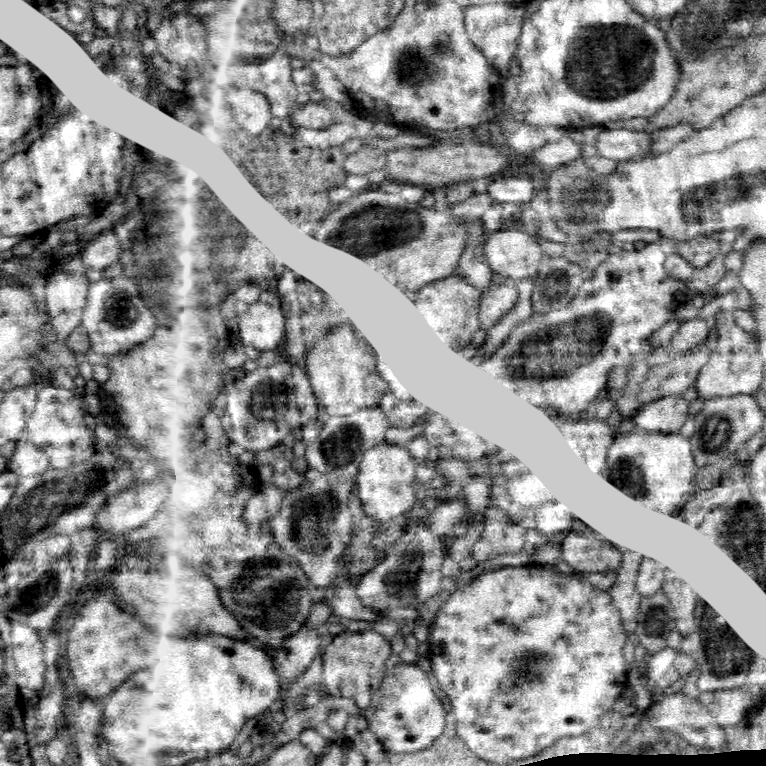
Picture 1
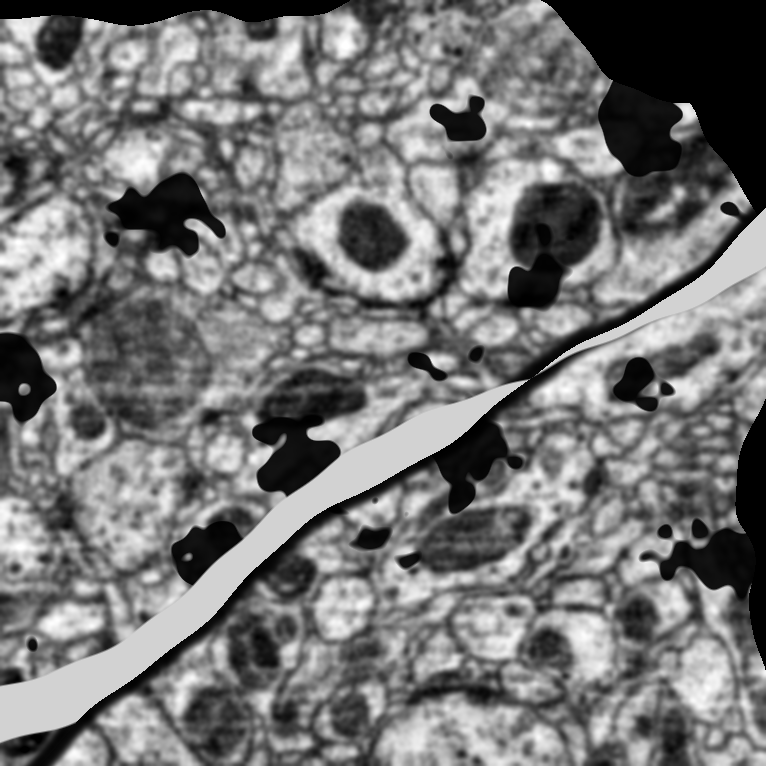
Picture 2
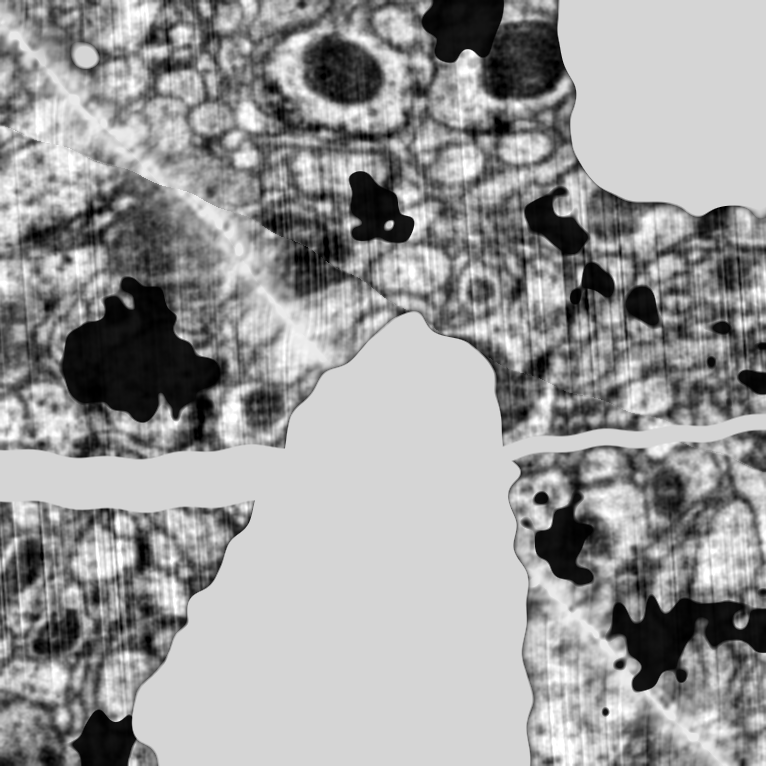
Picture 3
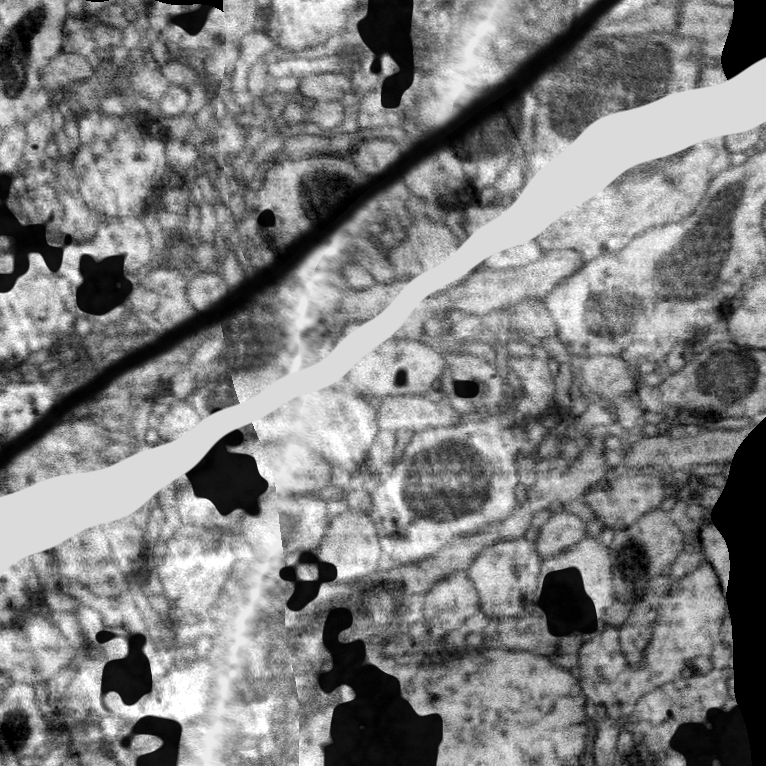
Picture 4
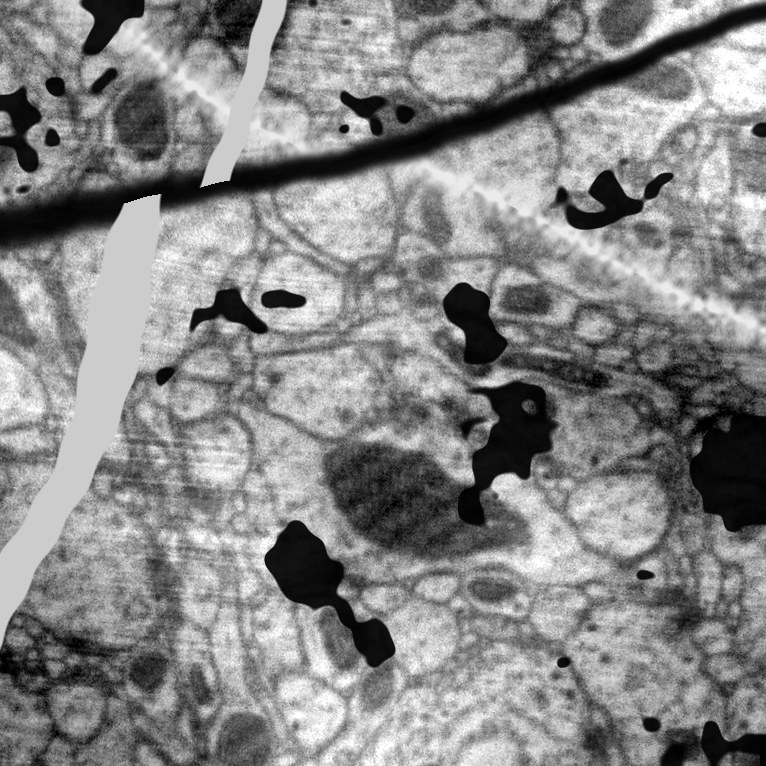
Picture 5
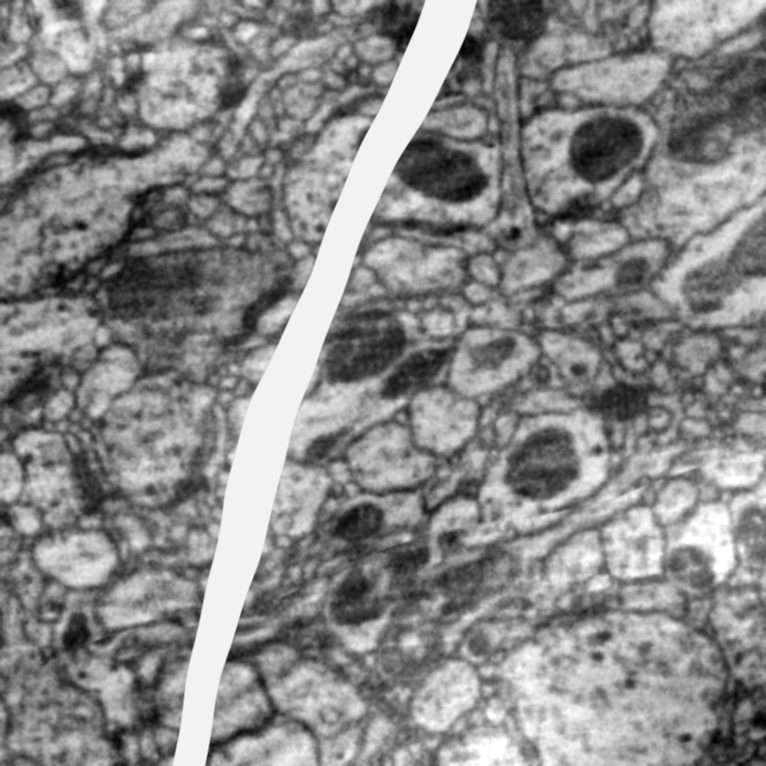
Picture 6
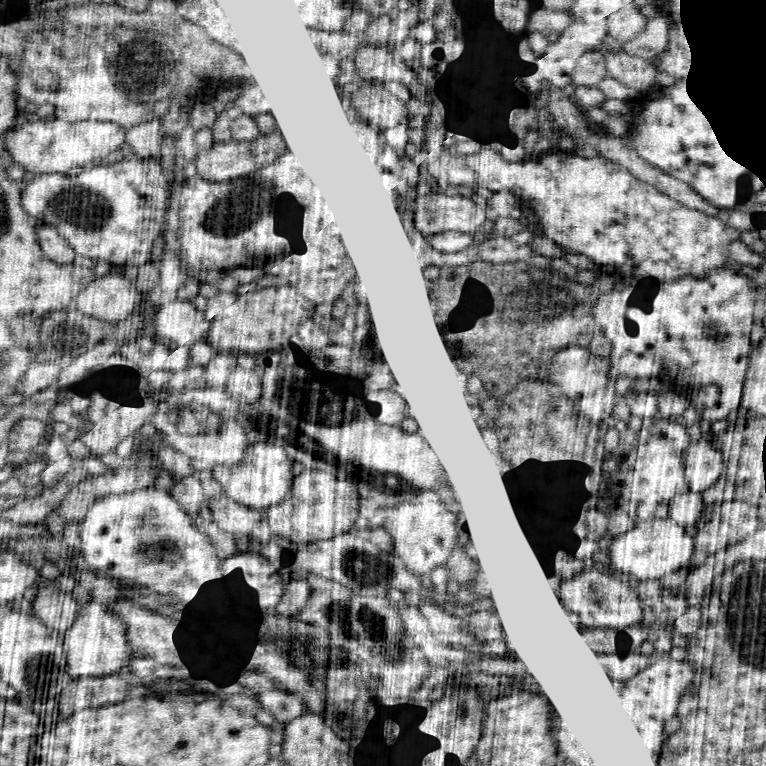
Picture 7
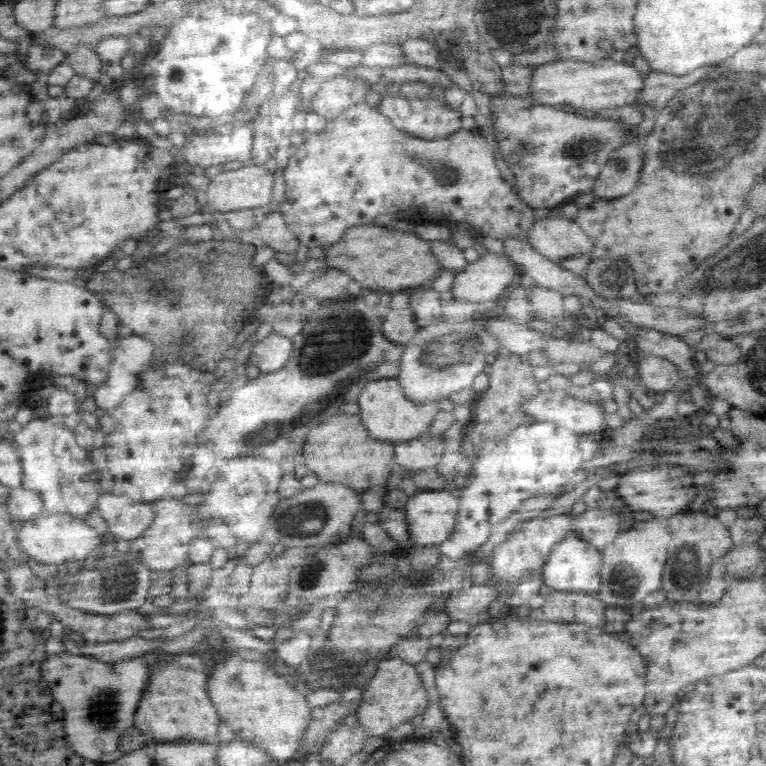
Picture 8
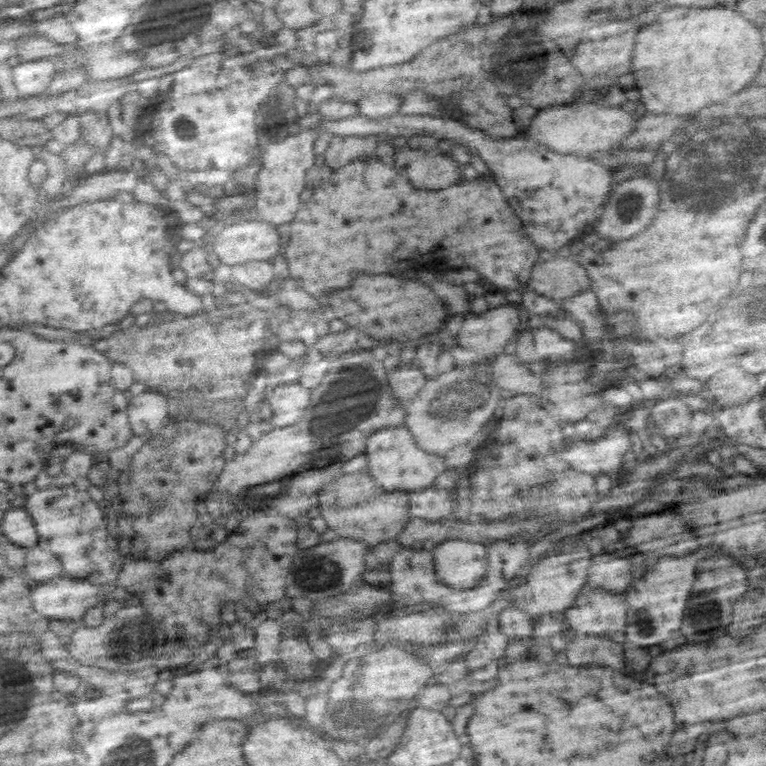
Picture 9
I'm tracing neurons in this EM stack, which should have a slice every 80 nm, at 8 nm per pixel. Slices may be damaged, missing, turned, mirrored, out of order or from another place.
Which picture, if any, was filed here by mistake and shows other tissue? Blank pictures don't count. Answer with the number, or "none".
5

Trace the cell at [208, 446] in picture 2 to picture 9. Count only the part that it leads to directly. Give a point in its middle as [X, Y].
[289, 401]

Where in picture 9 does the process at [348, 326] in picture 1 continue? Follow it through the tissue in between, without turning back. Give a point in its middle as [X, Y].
[354, 505]

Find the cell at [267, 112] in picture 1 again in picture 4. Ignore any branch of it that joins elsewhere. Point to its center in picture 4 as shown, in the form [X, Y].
[176, 313]

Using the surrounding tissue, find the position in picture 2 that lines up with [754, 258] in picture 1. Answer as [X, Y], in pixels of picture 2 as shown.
[682, 431]

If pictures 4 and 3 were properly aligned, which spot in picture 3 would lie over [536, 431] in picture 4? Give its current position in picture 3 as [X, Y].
[540, 332]

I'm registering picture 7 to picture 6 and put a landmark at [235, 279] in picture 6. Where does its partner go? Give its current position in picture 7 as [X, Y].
[451, 294]

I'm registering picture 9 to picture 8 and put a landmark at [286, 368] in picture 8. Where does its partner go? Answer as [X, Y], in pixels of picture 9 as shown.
[302, 419]

